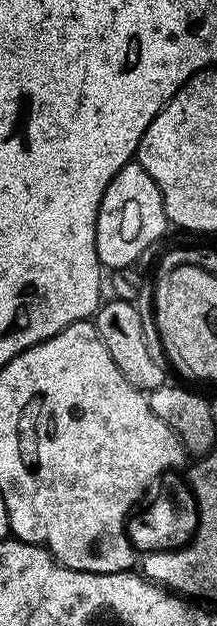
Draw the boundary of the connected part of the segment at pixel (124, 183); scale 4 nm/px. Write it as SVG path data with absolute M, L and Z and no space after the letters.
M138 162L126 163L117 177L109 181L101 197L95 226L95 244L100 264L107 266L108 263L108 268L111 269L138 264L139 255L146 253L147 246L154 239L162 237L163 227L165 228L165 216L161 189L157 189L153 177L149 177Z

